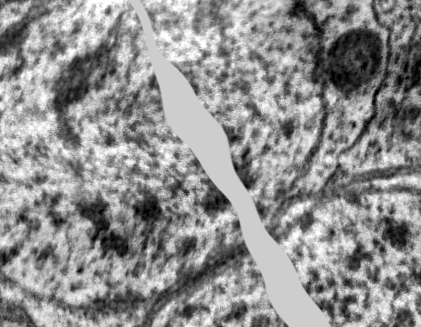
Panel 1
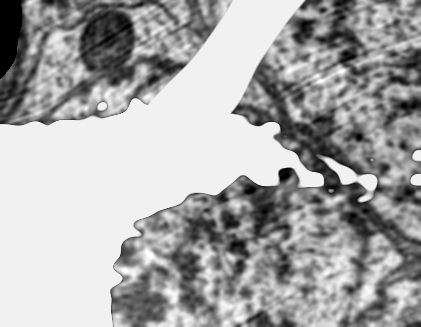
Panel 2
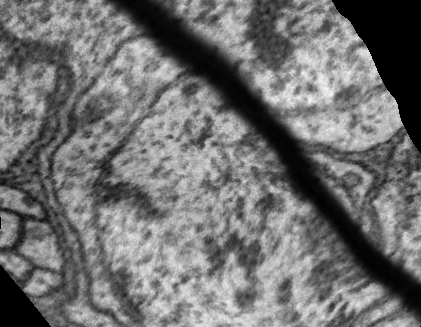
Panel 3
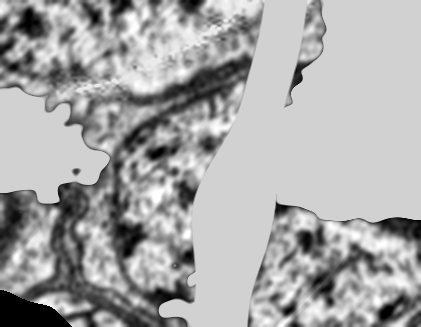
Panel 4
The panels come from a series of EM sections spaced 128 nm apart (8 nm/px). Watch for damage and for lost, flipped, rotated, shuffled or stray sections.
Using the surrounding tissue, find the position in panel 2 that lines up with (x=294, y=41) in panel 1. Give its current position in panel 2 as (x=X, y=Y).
(x=83, y=104)

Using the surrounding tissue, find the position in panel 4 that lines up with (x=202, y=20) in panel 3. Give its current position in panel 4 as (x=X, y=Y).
(x=115, y=6)

